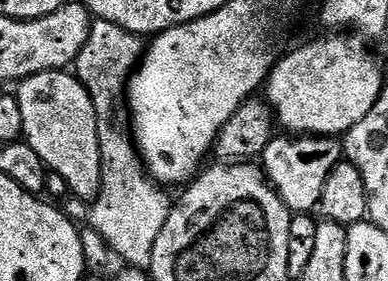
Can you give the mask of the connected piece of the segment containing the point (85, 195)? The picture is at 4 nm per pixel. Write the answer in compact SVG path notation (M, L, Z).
M46 70L30 74L18 83L17 89L19 89L17 97L23 121L22 137L33 148L33 152L41 156L48 170L57 172L57 176L65 179L68 191L76 199L93 200L96 198L103 183L103 157L99 143L99 117L89 92L80 84L74 73L67 70Z

